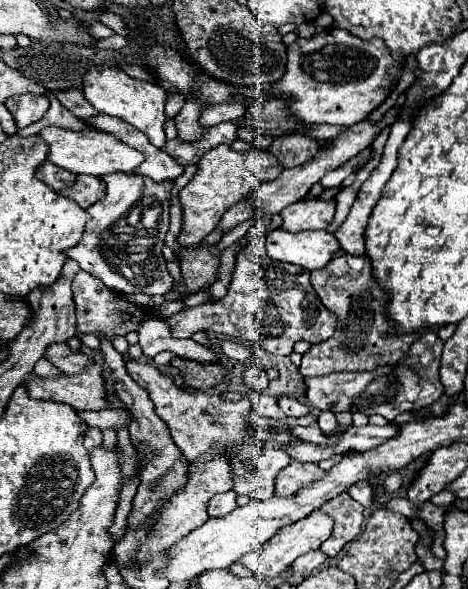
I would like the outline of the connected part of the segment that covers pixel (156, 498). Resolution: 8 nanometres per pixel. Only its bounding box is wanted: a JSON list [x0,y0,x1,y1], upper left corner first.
[99,335,187,527]

